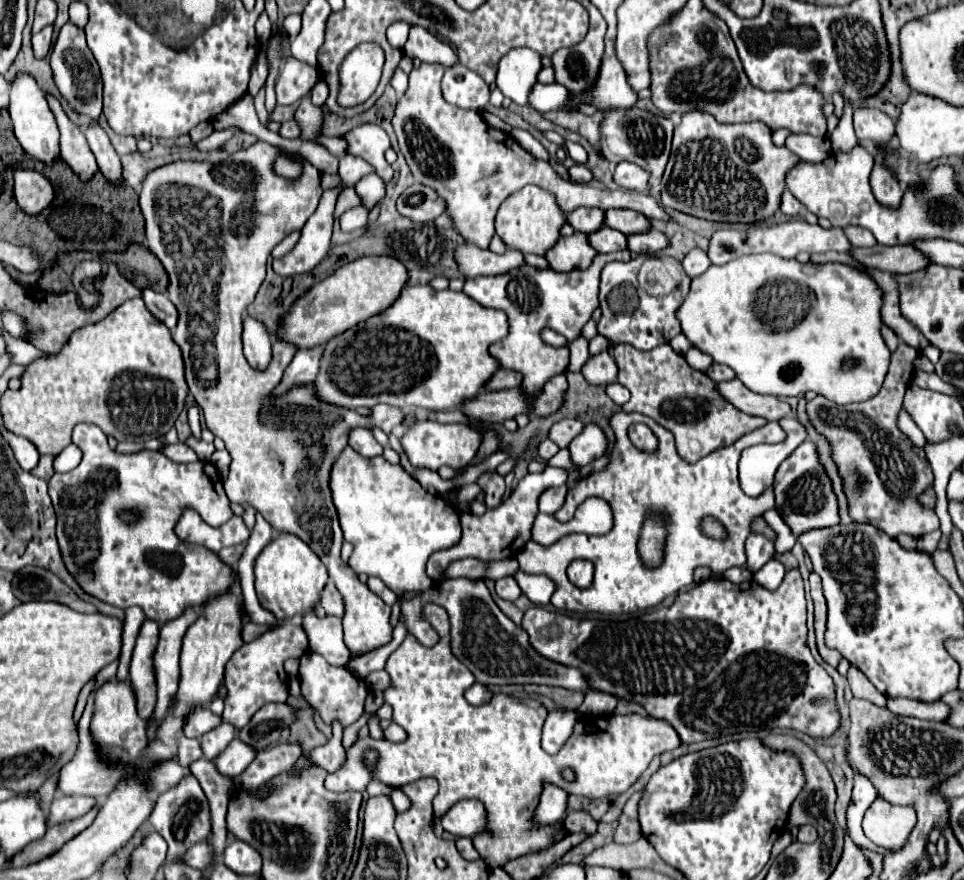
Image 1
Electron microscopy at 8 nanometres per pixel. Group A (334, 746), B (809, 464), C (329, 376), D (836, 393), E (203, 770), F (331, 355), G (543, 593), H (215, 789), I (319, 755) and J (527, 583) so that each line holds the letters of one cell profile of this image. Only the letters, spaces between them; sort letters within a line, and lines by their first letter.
A I
B
C F
D
E H
G J

